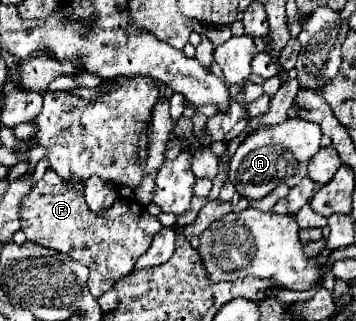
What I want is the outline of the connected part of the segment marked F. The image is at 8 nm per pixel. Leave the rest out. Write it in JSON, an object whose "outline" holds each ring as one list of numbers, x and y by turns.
{"outline":[[48,170,20,206,22,232,30,242,68,254,80,264,90,268,88,288,98,299,112,288,112,284,134,270,136,260,146,254,154,234,162,228,156,216,148,214,134,198,120,198,104,214,96,214,84,200,84,188,70,188,70,180,60,178,54,170]]}

